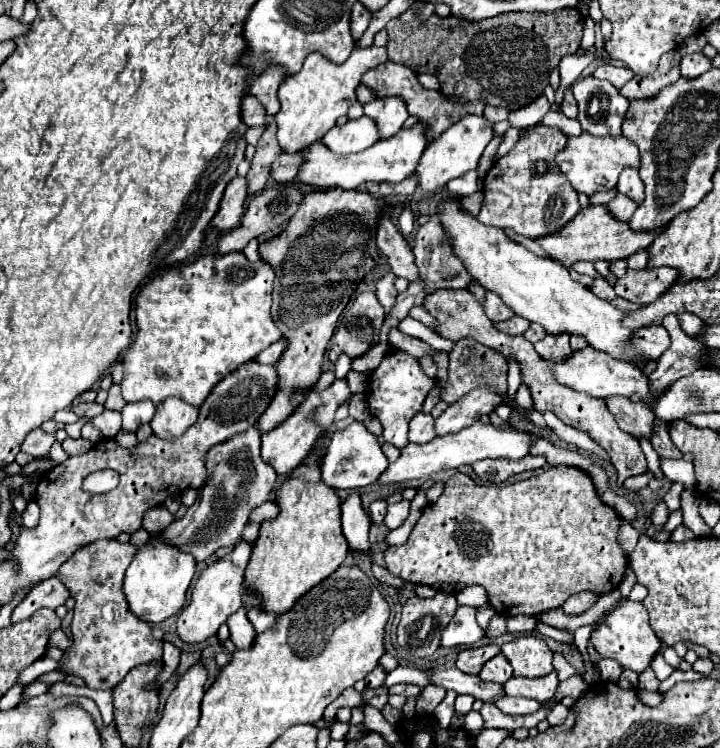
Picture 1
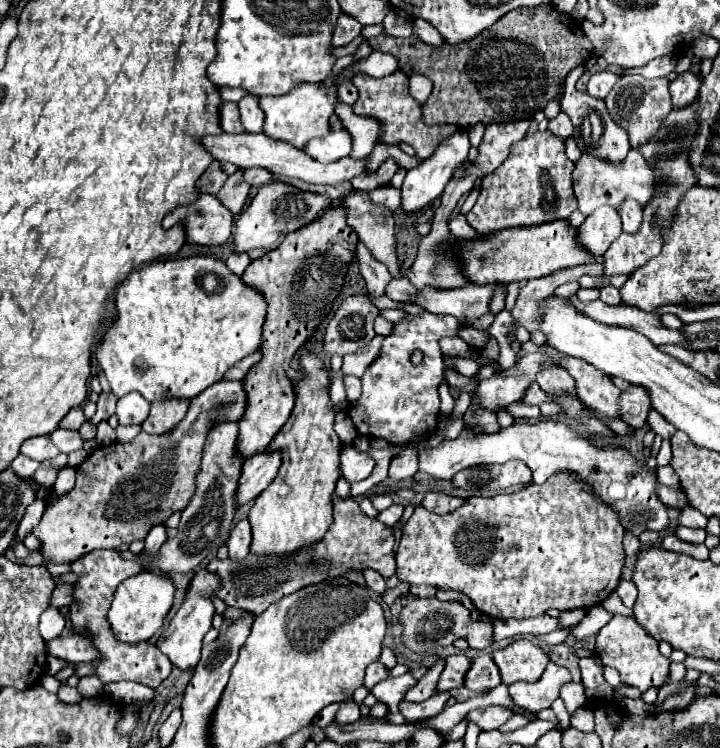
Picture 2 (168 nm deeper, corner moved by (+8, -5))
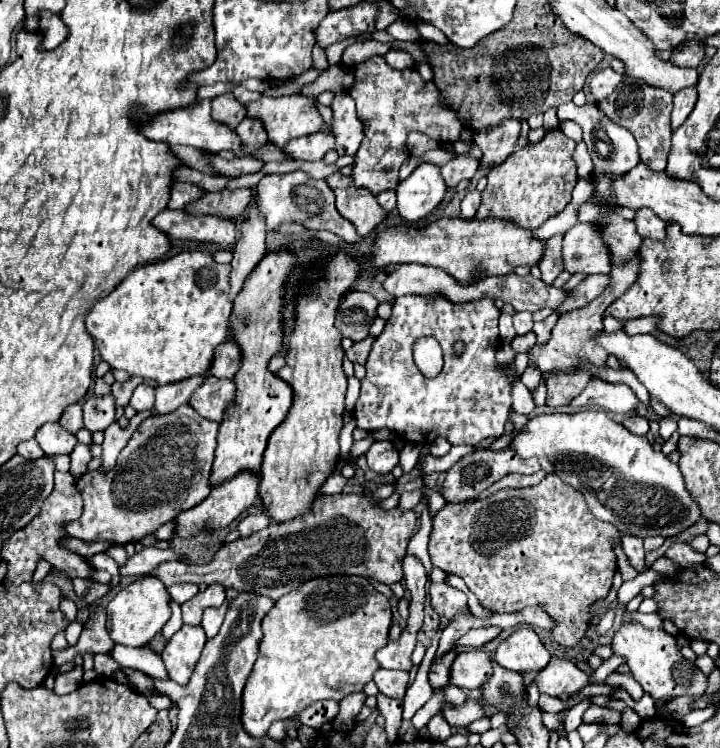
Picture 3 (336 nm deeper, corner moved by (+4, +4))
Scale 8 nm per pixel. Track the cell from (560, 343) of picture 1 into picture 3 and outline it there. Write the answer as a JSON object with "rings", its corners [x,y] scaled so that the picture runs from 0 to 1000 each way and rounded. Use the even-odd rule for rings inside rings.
{"rings":[[[811,491],[792,496],[792,499],[761,501],[758,504],[758,520],[761,520],[758,541],[764,541],[764,544],[789,541],[800,528],[806,528],[814,520],[819,507],[822,507],[822,499]]]}

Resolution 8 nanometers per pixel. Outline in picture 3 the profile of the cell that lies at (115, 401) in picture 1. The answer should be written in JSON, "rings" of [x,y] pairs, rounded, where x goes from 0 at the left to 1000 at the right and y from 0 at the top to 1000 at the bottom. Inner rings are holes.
{"rings":[[[181,504],[181,507],[172,509],[172,512],[158,512],[158,515],[156,515],[156,531],[161,533],[161,541],[164,541],[164,544],[178,541],[186,517],[194,515],[194,512],[197,512],[197,507],[186,507],[186,504]]]}

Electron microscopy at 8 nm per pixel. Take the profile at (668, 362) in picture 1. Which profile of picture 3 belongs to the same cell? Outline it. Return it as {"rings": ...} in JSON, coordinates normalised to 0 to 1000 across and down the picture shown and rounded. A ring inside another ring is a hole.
{"rings":[[[819,512],[811,525],[800,529],[792,541],[803,548],[836,544],[847,551],[867,553],[878,552],[889,541],[889,536],[883,525],[867,512]]]}

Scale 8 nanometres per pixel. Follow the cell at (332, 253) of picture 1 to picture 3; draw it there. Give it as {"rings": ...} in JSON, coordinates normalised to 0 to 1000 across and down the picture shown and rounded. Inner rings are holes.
{"rings":[[[389,333],[389,336],[369,338],[367,346],[339,373],[339,384],[331,392],[331,397],[325,400],[328,421],[322,421],[322,443],[328,443],[325,456],[331,456],[333,464],[339,467],[339,488],[325,504],[328,539],[314,549],[314,557],[311,557],[306,576],[303,576],[300,614],[297,614],[297,624],[294,624],[294,648],[303,648],[303,646],[319,640],[333,627],[358,630],[375,579],[389,568],[389,563],[400,555],[400,549],[406,544],[406,517],[394,507],[383,507],[383,501],[372,493],[372,485],[392,467],[392,456],[394,456],[394,392],[397,392],[397,378],[400,378],[403,365],[406,365],[411,352],[414,352],[414,338],[406,333]]]}

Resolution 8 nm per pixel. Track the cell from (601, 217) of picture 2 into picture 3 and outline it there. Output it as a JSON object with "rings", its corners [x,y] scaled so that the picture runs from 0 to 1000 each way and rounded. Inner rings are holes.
{"rings":[[[800,298],[783,314],[783,360],[792,365],[844,365],[847,362],[847,333],[836,320],[836,303],[831,298]]]}

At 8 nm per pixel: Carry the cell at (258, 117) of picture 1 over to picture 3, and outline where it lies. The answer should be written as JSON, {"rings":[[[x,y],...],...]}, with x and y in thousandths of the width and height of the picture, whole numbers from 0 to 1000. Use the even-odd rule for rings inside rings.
{"rings":[[[311,124],[294,132],[294,159],[297,162],[314,164],[317,170],[328,172],[339,156],[342,156],[342,143],[322,124]]]}

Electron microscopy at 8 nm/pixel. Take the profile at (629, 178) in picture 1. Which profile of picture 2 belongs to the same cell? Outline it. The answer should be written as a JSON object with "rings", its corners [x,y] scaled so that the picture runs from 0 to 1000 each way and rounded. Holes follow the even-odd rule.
{"rings":[[[867,267],[861,289],[864,289],[867,310],[872,310],[872,313],[886,310],[889,299],[892,299],[892,275],[883,267]]]}

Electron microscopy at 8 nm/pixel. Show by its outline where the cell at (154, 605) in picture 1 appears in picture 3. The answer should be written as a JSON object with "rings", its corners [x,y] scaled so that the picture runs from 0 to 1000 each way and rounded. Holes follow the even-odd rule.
{"rings":[[[197,769],[178,785],[167,787],[150,806],[150,844],[156,857],[175,865],[203,862],[236,828],[233,806],[236,806],[236,795],[231,790],[231,782],[211,769]]]}

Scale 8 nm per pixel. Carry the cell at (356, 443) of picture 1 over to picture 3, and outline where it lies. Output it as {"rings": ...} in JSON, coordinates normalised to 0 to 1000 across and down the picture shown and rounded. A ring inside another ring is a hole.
{"rings":[[[519,590],[508,606],[508,614],[517,630],[536,635],[553,619],[553,603],[542,590]]]}

